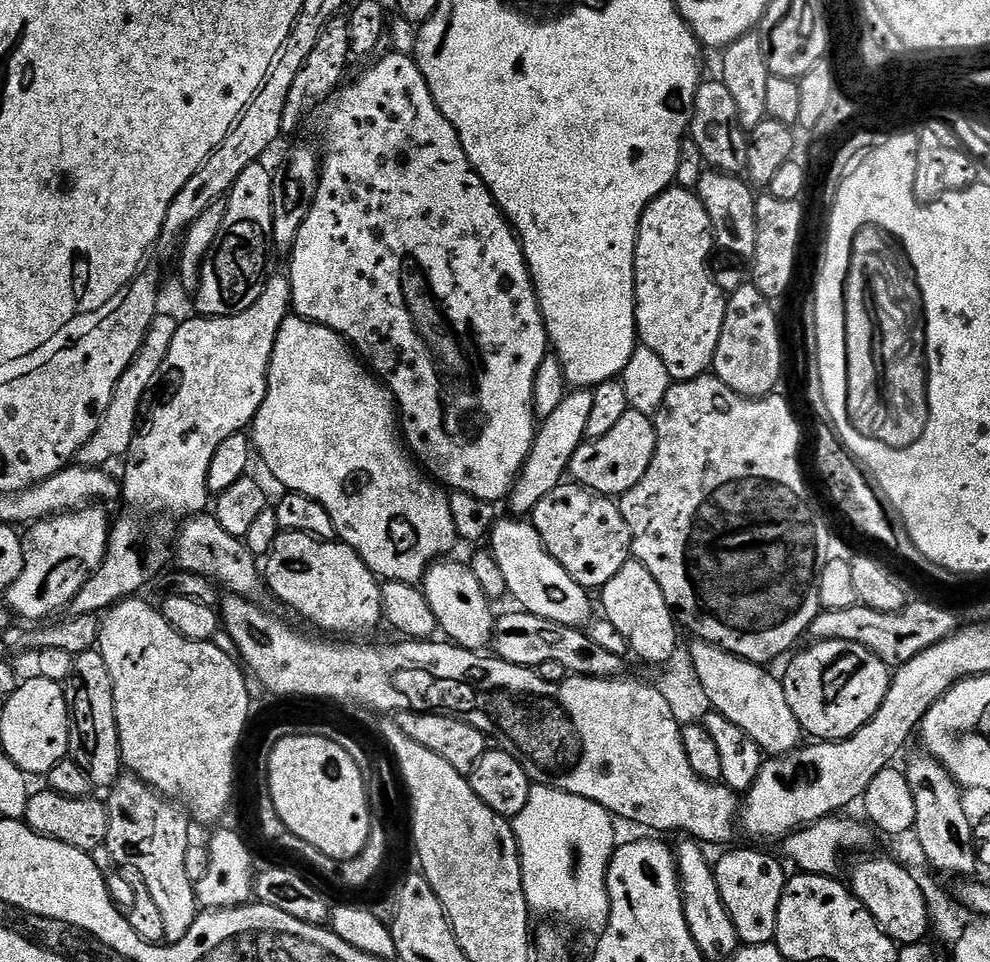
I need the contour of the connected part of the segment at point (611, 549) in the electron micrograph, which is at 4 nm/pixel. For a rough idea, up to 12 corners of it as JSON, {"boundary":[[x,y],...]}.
{"boundary":[[565,482],[530,513],[574,582],[603,588],[632,556],[611,496]]}

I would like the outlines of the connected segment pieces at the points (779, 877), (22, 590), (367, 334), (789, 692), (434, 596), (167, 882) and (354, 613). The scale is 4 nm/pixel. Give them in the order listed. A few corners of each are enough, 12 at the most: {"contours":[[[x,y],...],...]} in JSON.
{"contours":[[[764,852],[715,861],[741,945],[773,943],[786,883]],[[89,506],[23,533],[6,603],[24,622],[67,609],[104,561],[110,519]],[[411,55],[328,110],[291,311],[503,501],[548,331]],[[817,640],[782,672],[820,742],[862,730],[892,681],[858,642]],[[441,559],[422,587],[437,629],[478,653],[494,604],[467,563]],[[131,774],[106,796],[106,852],[133,868],[169,945],[202,911],[190,817]],[[281,531],[266,588],[328,632],[381,623],[381,581],[343,542]]]}

